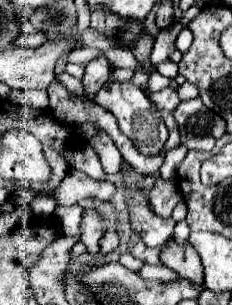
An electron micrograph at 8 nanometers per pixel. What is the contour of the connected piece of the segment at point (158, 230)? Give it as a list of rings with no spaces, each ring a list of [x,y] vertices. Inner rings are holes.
[[[131,194],[127,202],[133,228],[141,234],[143,242],[151,248],[163,248],[163,244],[167,244],[167,240],[173,238],[175,220],[157,218],[155,214],[151,214],[151,210],[147,208],[147,198],[143,198],[141,194]]]

